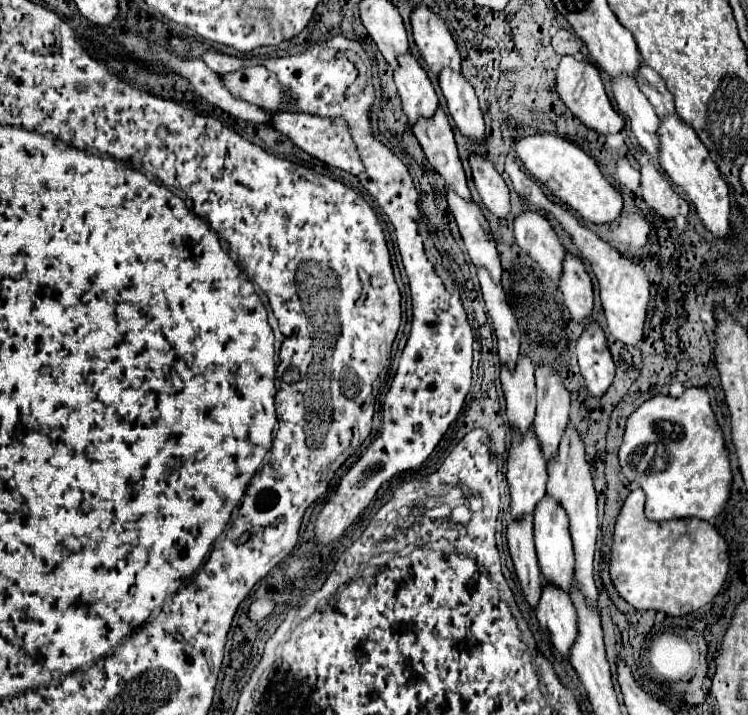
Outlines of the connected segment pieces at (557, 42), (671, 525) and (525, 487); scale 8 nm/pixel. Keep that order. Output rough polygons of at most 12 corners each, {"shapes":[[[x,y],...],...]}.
{"shapes":[[[561,29],[553,35],[553,49],[559,55],[577,55],[583,41]],[[617,515],[609,563],[629,605],[683,617],[719,593],[727,543],[693,517]],[[529,431],[513,433],[507,461],[511,517],[545,497],[547,463]]]}

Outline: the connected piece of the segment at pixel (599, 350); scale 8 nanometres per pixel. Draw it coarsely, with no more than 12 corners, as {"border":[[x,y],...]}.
{"border":[[589,323],[577,341],[581,375],[601,399],[615,377],[607,339]]}

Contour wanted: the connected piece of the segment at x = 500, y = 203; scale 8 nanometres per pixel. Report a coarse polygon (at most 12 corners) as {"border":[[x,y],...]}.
{"border":[[469,159],[483,205],[499,219],[511,213],[509,187],[491,161]]}

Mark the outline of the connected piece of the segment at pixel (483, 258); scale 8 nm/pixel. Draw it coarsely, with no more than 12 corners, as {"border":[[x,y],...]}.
{"border":[[447,189],[471,261],[501,283],[501,263],[485,215]]}

